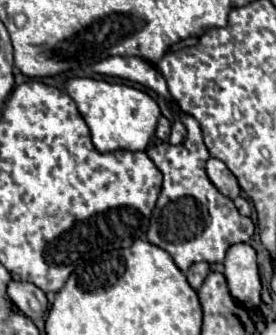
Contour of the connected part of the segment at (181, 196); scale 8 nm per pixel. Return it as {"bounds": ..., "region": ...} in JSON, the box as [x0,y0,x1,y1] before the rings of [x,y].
{"bounds":[147,114,255,272],"region":[[[181,114],[181,122],[189,132],[183,144],[174,146],[160,142],[147,148],[147,156],[163,174],[163,186],[149,220],[147,240],[169,252],[177,268],[187,272],[191,264],[201,260],[209,264],[223,262],[227,248],[237,242],[247,242],[255,226],[251,218],[241,216],[233,200],[223,196],[207,178],[205,162],[209,160],[209,152],[203,144],[197,120],[189,114]]]}

